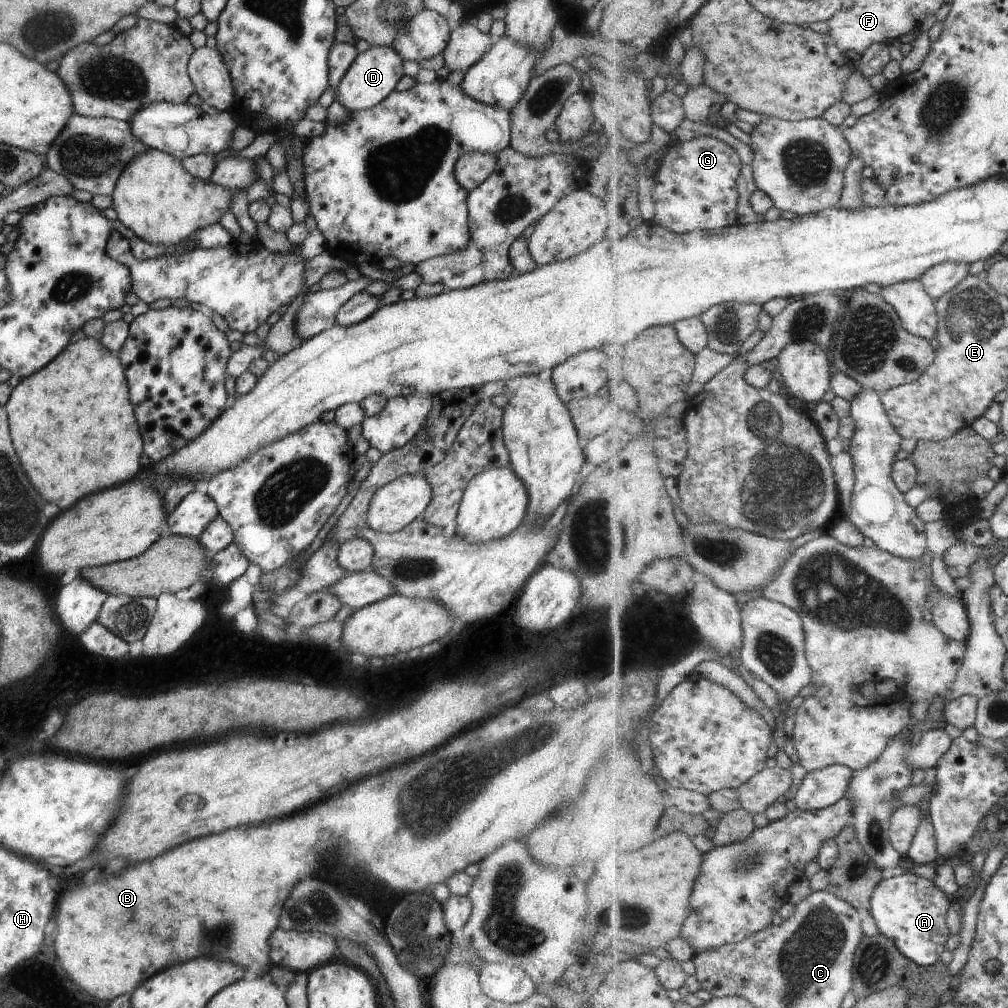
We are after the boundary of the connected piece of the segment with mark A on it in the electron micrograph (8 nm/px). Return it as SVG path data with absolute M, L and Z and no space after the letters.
M905 873L883 879L873 893L868 913L879 932L893 939L899 950L921 966L928 967L939 961L952 934L947 926L947 915L954 902L933 880Z

